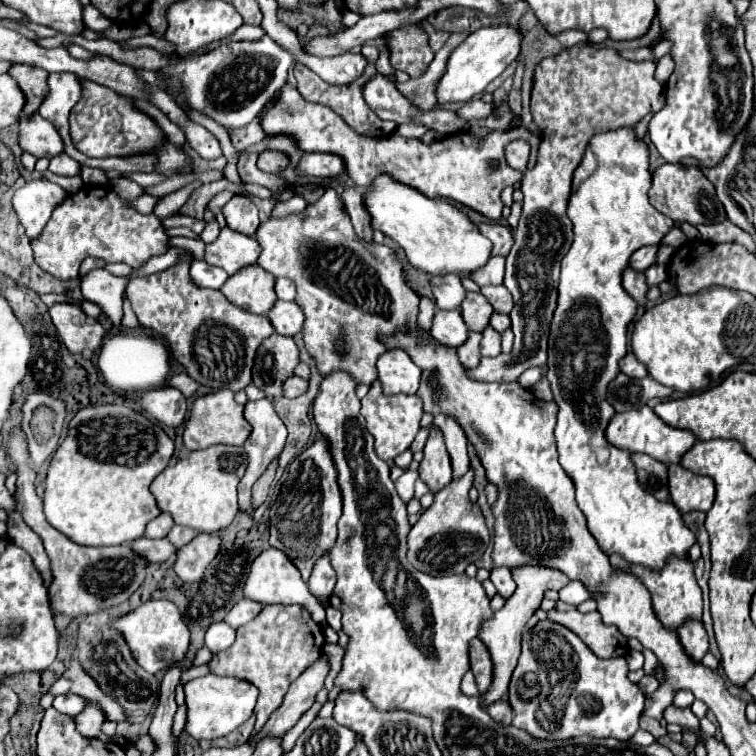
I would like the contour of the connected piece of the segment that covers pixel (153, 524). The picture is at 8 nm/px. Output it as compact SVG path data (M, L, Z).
M161 513L159 517L155 517L153 521L147 523L147 527L145 527L145 537L147 537L147 539L163 539L171 527L173 527L171 515Z

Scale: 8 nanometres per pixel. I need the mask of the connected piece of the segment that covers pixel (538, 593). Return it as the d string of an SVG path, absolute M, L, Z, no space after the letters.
M521 567L521 569L515 569L513 575L515 575L515 583L517 583L515 593L507 599L503 609L499 609L497 613L493 613L493 617L483 621L483 625L479 629L479 635L477 635L485 643L489 655L491 655L491 663L493 663L493 681L491 681L489 689L481 695L481 705L485 709L491 703L495 703L495 701L499 701L507 695L507 685L509 685L511 673L517 667L517 659L519 659L521 635L525 631L525 623L529 621L529 617L539 607L539 603L543 599L543 593L547 589L559 591L561 587L565 587L569 583L569 579L561 571L551 571L549 567Z

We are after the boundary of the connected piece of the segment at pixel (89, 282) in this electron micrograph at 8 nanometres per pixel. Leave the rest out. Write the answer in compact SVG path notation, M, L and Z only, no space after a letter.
M95 269L87 277L81 277L83 297L97 303L115 327L121 327L123 319L123 289L125 279L115 277L105 269Z

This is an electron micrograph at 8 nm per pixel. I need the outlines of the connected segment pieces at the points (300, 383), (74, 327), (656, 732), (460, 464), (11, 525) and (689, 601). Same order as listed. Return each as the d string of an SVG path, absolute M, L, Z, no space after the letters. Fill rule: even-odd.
M293 375L283 383L283 397L299 397L305 389L307 389L307 381Z
M57 303L49 309L53 325L71 353L95 351L101 347L105 329L99 321L89 319L75 303Z
M643 717L639 723L641 723L641 729L649 731L649 733L651 733L655 739L659 739L661 735L665 735L665 733L667 733L667 731L665 731L665 729L659 725L659 721L657 721L657 719L651 719L651 717Z
M437 415L433 421L445 437L445 447L451 457L453 467L453 479L461 479L469 471L469 459L467 459L467 437L463 435L463 429L445 415Z
M13 509L13 511L9 513L9 519L7 519L7 535L9 535L9 539L11 539L15 545L23 547L23 549L33 557L35 567L43 573L43 579L45 579L45 583L49 585L49 581L51 581L51 571L49 571L49 559L47 559L47 553L45 553L45 549L43 549L43 543L41 543L39 535L23 521L23 517L19 515L17 509Z
M609 559L609 561L619 561L613 569L623 573L633 573L649 589L655 615L665 629L677 631L689 619L701 621L703 599L701 599L701 589L693 575L693 563L683 563L681 559L673 559L671 563L667 563L667 567L663 567L663 571L643 571L643 567L631 567L629 563L623 563L623 559Z

